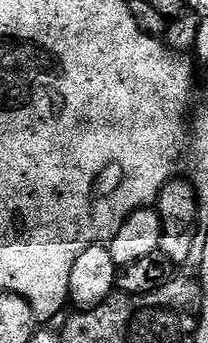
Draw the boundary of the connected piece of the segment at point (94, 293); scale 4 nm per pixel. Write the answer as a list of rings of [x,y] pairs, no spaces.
[[[99,245],[89,247],[76,257],[76,265],[72,265],[72,273],[68,276],[69,302],[75,303],[78,311],[95,311],[108,297],[115,294],[114,282],[118,279],[117,290],[123,295],[147,295],[156,289],[164,289],[176,278],[176,265],[164,257],[162,251],[148,253],[148,257],[143,257],[140,261],[132,261],[132,265],[119,267],[116,261],[112,261],[112,253],[109,246]]]

